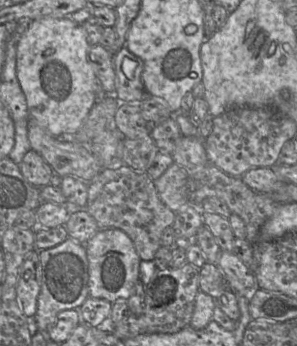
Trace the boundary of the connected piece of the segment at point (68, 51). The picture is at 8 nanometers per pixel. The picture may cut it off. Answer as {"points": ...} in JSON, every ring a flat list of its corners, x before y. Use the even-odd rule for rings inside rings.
{"points":[[67,18,29,21,16,46,16,75,29,115,52,136,74,134,95,104,97,76,88,61,90,45,81,24]]}

